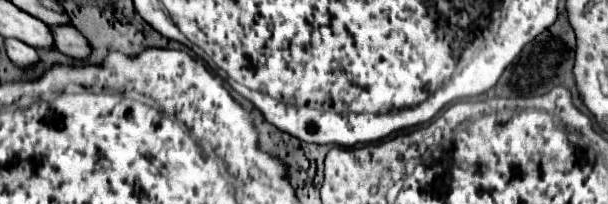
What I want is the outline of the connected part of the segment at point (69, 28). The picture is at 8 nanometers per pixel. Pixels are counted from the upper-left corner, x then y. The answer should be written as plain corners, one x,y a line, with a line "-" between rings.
72,24
50,26
50,32
54,38
54,48
60,50
62,54
72,58
86,58
90,54
86,38

